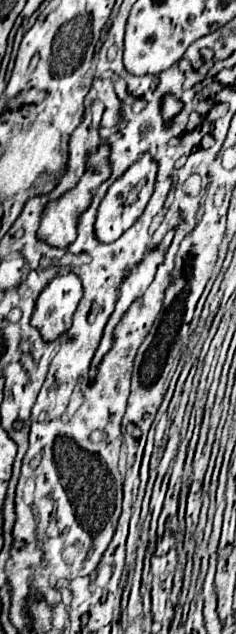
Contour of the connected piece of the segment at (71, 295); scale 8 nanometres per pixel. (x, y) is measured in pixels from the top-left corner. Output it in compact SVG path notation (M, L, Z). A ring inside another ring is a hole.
M74 272L56 274L40 292L32 314L36 326L46 342L64 334L64 326L72 324L74 310L82 298L82 282Z

